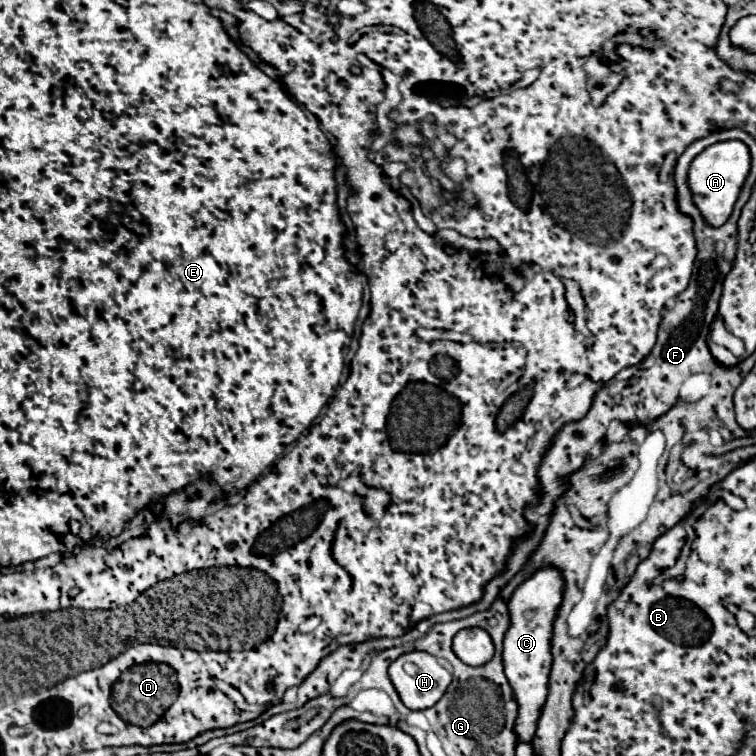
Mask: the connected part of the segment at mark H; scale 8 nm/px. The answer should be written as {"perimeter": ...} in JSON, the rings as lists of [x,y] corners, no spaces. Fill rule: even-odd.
{"perimeter":[[[407,652],[407,654],[401,654],[395,662],[391,662],[389,678],[391,678],[393,686],[397,688],[403,704],[409,710],[423,710],[423,708],[433,706],[445,694],[447,686],[453,680],[451,672],[445,670],[439,664],[439,660],[429,652]]]}

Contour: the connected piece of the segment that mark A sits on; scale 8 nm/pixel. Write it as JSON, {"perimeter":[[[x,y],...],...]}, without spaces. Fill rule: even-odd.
{"perimeter":[[[725,140],[725,142],[711,144],[691,162],[689,188],[693,192],[693,200],[697,208],[701,210],[703,218],[711,226],[721,226],[731,216],[741,186],[749,174],[749,168],[751,168],[751,152],[747,144],[741,140]]]}

